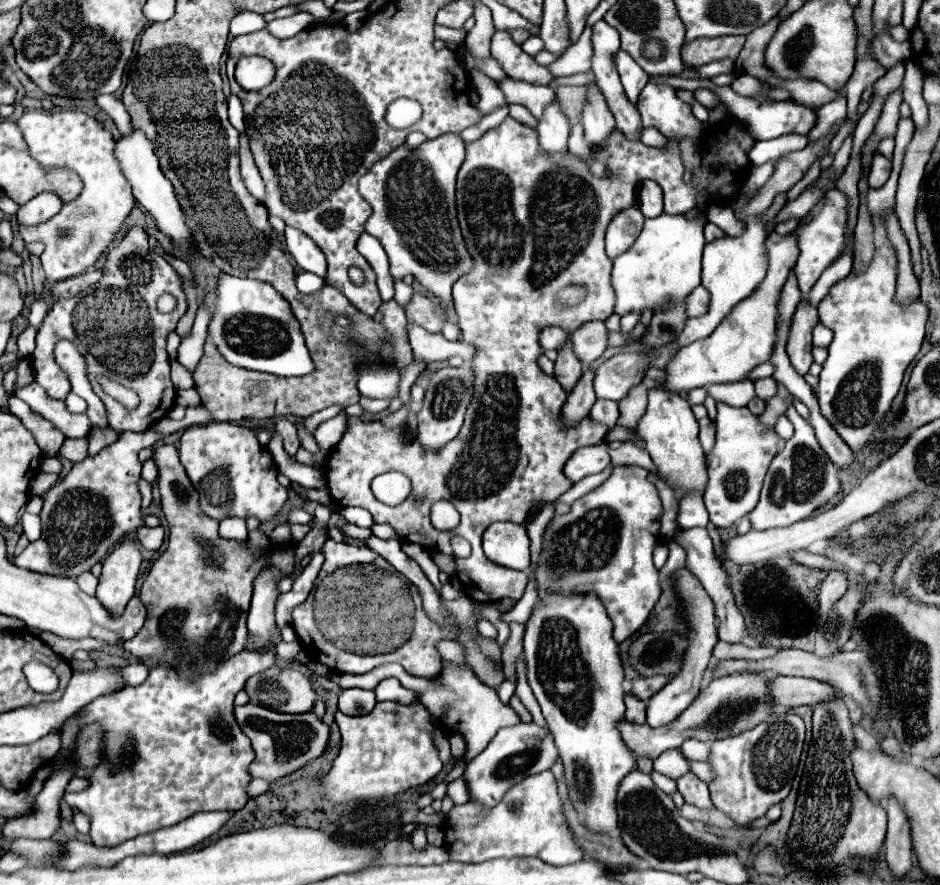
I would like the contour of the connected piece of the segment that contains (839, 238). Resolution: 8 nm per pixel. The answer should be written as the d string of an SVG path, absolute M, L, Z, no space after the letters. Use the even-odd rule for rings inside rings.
M830 189L828 195L800 221L798 229L798 243L802 249L802 255L798 257L798 263L794 267L794 275L798 279L802 295L808 295L808 291L814 287L822 271L842 253L844 249L844 227L846 227L846 207L848 201L838 189ZM842 231L842 235L840 235Z

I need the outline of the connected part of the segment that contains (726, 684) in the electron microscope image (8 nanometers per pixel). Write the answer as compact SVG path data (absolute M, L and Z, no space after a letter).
M738 673L738 675L714 679L706 689L700 691L700 695L692 701L692 705L678 719L658 729L646 723L636 725L636 723L628 723L626 719L622 719L618 725L622 741L636 757L648 757L654 761L666 749L678 749L690 737L696 737L700 741L716 741L716 739L738 735L750 727L756 727L770 713L776 711L776 705L770 703L770 695L768 695L766 677L770 675L774 673Z

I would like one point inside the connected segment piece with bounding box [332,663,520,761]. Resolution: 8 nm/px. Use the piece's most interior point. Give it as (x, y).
(465, 705)

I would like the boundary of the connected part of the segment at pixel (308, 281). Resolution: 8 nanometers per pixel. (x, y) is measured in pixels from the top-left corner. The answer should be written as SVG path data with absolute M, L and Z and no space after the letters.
M298 273L296 275L296 287L300 293L304 295L314 295L318 293L322 287L326 285L326 281L314 273Z

